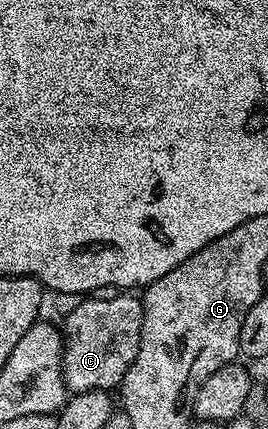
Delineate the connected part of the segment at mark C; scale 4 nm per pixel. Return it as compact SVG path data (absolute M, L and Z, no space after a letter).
M121 293L110 300L104 297L85 297L65 319L63 338L65 358L63 374L70 392L108 391L120 388L127 369L139 353L143 329L143 305L133 293Z

